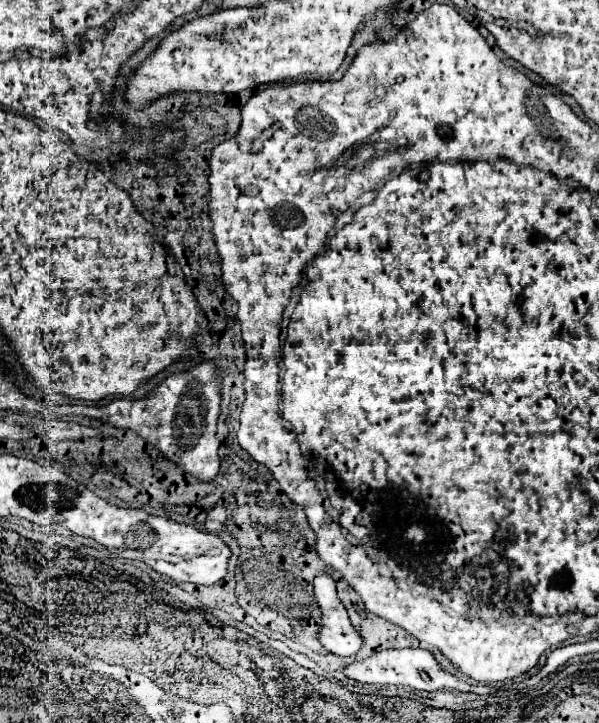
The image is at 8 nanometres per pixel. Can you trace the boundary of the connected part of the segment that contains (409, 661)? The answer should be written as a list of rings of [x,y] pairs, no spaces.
[[[392,648],[374,654],[374,658],[368,658],[358,664],[350,664],[344,668],[346,676],[366,682],[366,684],[398,684],[398,686],[412,686],[416,690],[424,692],[434,692],[434,690],[452,690],[452,692],[474,692],[483,694],[483,685],[466,684],[458,676],[446,672],[434,658],[432,652],[422,650],[422,648]]]

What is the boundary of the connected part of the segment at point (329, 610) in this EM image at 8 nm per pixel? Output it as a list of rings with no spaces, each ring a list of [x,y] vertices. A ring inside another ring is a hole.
[[[330,574],[314,578],[314,594],[318,598],[322,620],[320,620],[320,642],[326,650],[338,656],[354,656],[362,650],[364,640],[348,618],[340,598],[336,596],[336,580]]]

